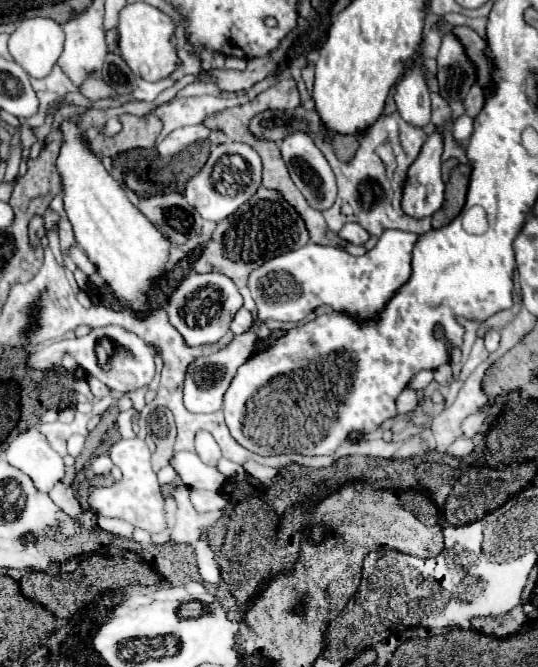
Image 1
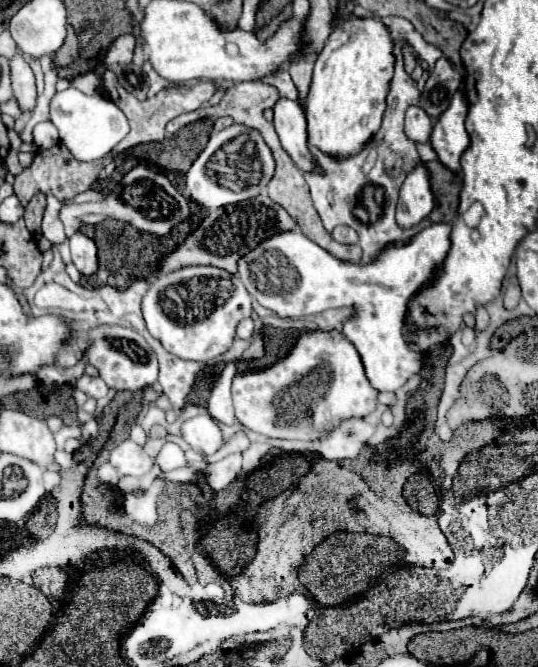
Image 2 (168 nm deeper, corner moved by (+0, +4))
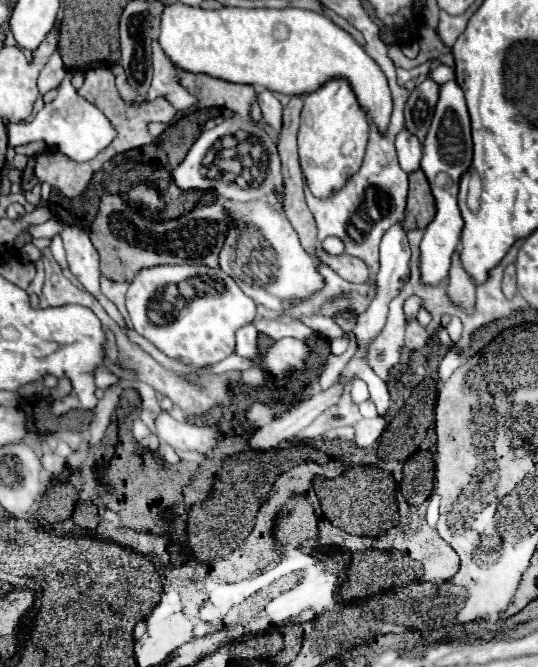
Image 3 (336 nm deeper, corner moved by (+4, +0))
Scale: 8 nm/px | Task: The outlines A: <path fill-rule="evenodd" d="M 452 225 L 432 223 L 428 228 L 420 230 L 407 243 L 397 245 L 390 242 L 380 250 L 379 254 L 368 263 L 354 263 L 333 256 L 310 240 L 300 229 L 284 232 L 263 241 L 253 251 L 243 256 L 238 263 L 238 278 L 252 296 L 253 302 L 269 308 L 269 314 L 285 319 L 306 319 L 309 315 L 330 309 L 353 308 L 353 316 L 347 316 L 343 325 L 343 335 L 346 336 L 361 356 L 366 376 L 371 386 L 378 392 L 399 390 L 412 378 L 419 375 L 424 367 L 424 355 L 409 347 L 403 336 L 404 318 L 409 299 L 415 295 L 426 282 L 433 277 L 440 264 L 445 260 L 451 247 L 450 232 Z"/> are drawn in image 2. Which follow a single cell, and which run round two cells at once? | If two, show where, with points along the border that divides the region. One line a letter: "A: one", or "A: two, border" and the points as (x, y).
A: one

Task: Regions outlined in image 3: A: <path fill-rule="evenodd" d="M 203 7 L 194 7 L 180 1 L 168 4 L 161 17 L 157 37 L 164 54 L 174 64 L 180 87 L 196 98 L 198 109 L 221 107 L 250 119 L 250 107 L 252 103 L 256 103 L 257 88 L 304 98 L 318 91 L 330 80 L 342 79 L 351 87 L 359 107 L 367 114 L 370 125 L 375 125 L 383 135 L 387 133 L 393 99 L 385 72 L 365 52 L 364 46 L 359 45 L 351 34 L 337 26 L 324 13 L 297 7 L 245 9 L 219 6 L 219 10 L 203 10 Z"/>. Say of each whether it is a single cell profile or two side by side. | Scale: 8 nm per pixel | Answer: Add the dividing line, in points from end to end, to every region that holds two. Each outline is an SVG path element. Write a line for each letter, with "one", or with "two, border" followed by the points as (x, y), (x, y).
A: two, border (175, 68), (207, 73), (227, 81), (251, 84), (256, 88)

